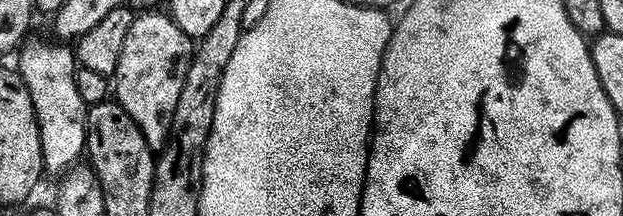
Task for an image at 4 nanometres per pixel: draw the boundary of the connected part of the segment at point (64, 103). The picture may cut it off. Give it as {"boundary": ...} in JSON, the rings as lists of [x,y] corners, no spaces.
{"boundary":[[[60,40],[51,41],[29,41],[19,51],[18,69],[34,104],[45,171],[49,175],[63,176],[81,161],[85,153],[88,123],[82,92],[78,92],[76,83],[78,63],[73,47]]]}

